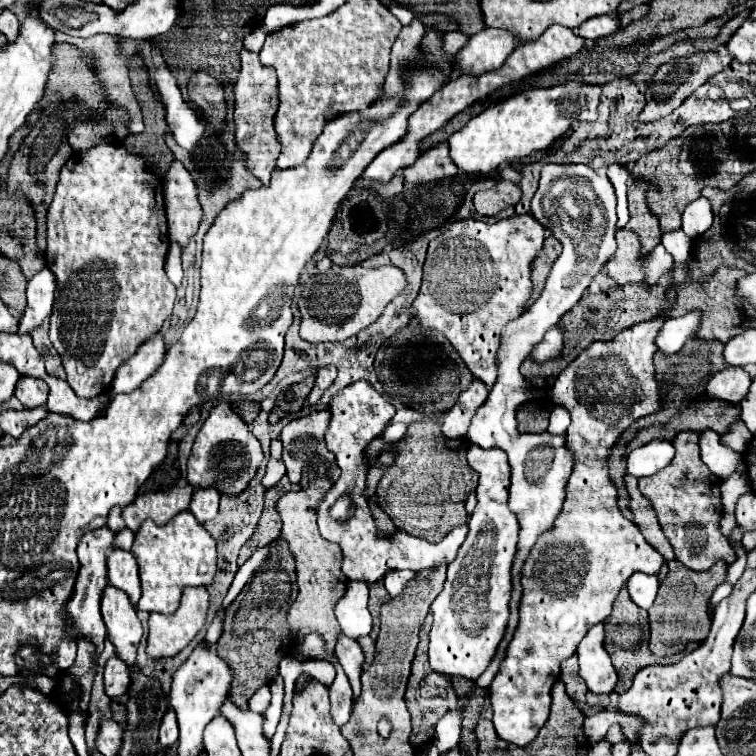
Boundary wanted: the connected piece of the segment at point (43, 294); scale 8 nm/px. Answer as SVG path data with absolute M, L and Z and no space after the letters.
M49 268L37 272L27 284L27 308L19 320L19 334L31 334L35 328L49 318L53 310L53 296L57 290L57 280Z

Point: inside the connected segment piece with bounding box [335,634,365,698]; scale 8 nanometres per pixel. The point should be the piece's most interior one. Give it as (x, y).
(348, 652)

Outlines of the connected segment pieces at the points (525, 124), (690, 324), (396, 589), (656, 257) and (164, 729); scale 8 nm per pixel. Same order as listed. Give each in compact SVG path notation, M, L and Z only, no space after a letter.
M565 82L551 88L529 88L517 92L471 118L459 132L449 138L451 160L463 172L487 174L491 170L497 170L503 162L525 158L533 150L545 150L569 130L573 118L597 120L599 94L599 86L579 82Z
M691 310L685 316L669 318L657 336L657 348L665 354L679 352L687 340L697 336L699 322L701 322L701 310Z
M393 570L393 572L385 574L385 588L387 588L389 596L395 598L401 592L401 588L405 588L405 584L409 584L415 576L417 574L411 572L411 570L401 570L401 572L399 570Z
M657 244L653 252L649 252L649 256L643 260L643 272L645 272L645 278L643 278L643 284L649 288L649 286L655 286L659 282L659 278L663 274L667 274L669 270L673 268L673 258L671 254L661 246Z
M169 708L159 726L159 746L161 748L173 746L173 744L177 744L177 738L179 738L179 728L177 728L177 720L175 720L175 712Z

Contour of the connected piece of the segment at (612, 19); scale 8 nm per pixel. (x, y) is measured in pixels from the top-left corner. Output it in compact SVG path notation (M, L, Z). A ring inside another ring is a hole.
M613 12L609 16L597 16L597 18L591 18L585 22L585 26L581 26L577 32L585 38L585 40L597 40L601 36L613 36L615 32L619 32L623 26L621 26L621 20L619 16Z

